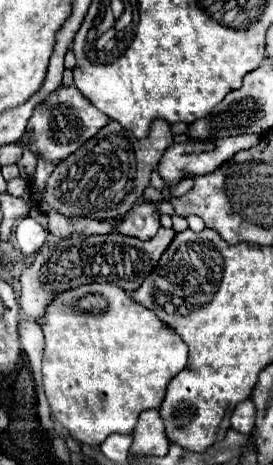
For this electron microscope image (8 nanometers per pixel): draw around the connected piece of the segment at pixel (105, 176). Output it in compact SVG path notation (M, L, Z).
M111 120L77 152L63 158L55 166L43 190L29 188L23 200L27 202L27 206L33 206L35 202L45 202L55 212L67 218L91 216L95 220L105 222L115 220L119 216L125 216L135 206L135 202L143 198L143 190L149 186L151 172L157 168L169 144L173 144L173 134L165 120L153 120L149 136L143 140L137 140L135 136L127 134L121 124Z

